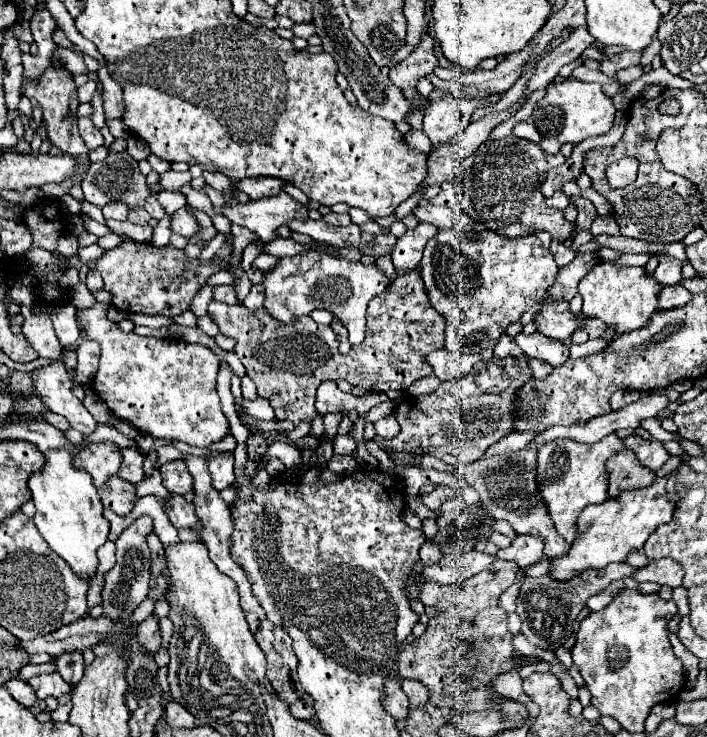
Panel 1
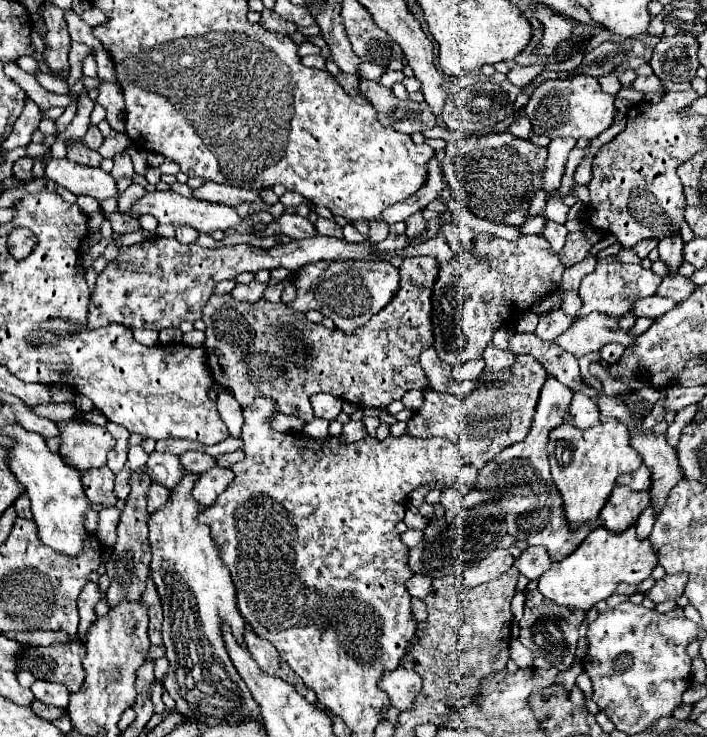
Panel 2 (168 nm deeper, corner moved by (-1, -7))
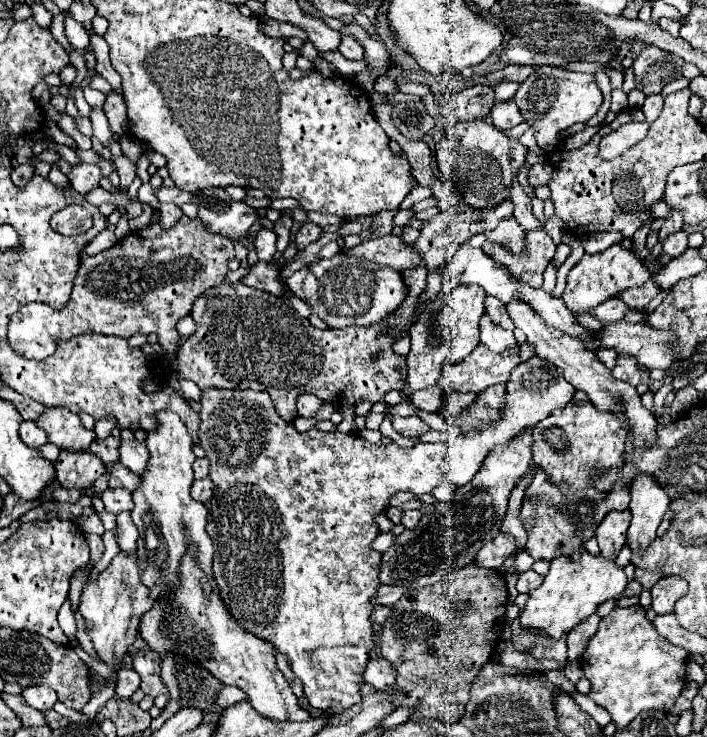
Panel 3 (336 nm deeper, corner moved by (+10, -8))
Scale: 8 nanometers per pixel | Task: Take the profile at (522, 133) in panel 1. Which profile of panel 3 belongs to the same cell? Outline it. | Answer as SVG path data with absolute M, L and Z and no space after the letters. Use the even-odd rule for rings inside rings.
M510 100L510 102L496 102L494 108L492 108L492 124L498 128L498 130L510 130L514 126L518 126L522 122L522 116L516 108L516 104Z

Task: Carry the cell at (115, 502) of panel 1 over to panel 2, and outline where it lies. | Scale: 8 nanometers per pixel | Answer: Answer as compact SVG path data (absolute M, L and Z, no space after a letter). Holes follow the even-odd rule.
M109 467L81 471L81 481L83 481L87 499L91 503L103 503L107 507L113 507L117 503L117 499L113 495L113 479L115 479L115 475L111 473Z

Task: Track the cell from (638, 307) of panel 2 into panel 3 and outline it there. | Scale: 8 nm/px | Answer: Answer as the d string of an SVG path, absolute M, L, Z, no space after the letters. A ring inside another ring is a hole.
M612 298L612 300L606 300L604 304L600 304L596 310L594 310L594 316L600 320L600 322L620 322L626 314L628 304L624 304L620 298Z

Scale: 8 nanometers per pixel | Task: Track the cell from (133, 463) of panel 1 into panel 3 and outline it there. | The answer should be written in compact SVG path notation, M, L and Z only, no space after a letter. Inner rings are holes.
M108 488L102 492L100 500L104 502L106 510L112 514L118 514L122 510L132 510L132 494L126 488Z

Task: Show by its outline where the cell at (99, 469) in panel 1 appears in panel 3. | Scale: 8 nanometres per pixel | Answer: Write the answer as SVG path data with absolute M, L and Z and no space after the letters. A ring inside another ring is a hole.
M46 408L36 424L46 430L48 442L56 444L60 450L86 452L96 440L94 430L86 430L80 424L78 414L70 412L68 408Z

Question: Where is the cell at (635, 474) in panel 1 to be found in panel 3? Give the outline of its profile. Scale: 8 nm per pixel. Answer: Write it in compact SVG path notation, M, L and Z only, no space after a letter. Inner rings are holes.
M612 510L596 528L596 540L600 544L600 554L608 560L616 560L620 548L626 542L626 532L630 524L630 510Z

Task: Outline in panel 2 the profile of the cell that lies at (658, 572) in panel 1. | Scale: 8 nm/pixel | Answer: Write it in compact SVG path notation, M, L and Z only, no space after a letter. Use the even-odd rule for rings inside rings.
M675 573L675 575L665 575L655 583L655 587L647 593L655 603L667 601L667 599L677 599L683 595L683 589L687 585L687 575L685 573Z

